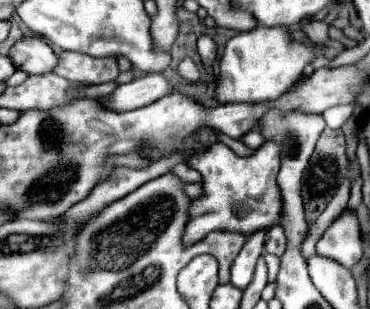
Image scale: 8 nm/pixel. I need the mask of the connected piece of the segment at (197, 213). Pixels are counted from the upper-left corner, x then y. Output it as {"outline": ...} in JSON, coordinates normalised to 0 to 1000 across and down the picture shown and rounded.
{"outline":[[[719,456],[676,508],[649,508],[600,463],[578,463],[546,495],[530,495],[514,528],[546,566],[551,631],[508,657],[514,715],[492,754],[492,793],[514,799],[551,773],[573,748],[627,748],[627,754],[686,754],[697,741],[724,741],[746,728],[762,702],[762,638],[746,592],[757,547],[757,482],[741,456]]]}

